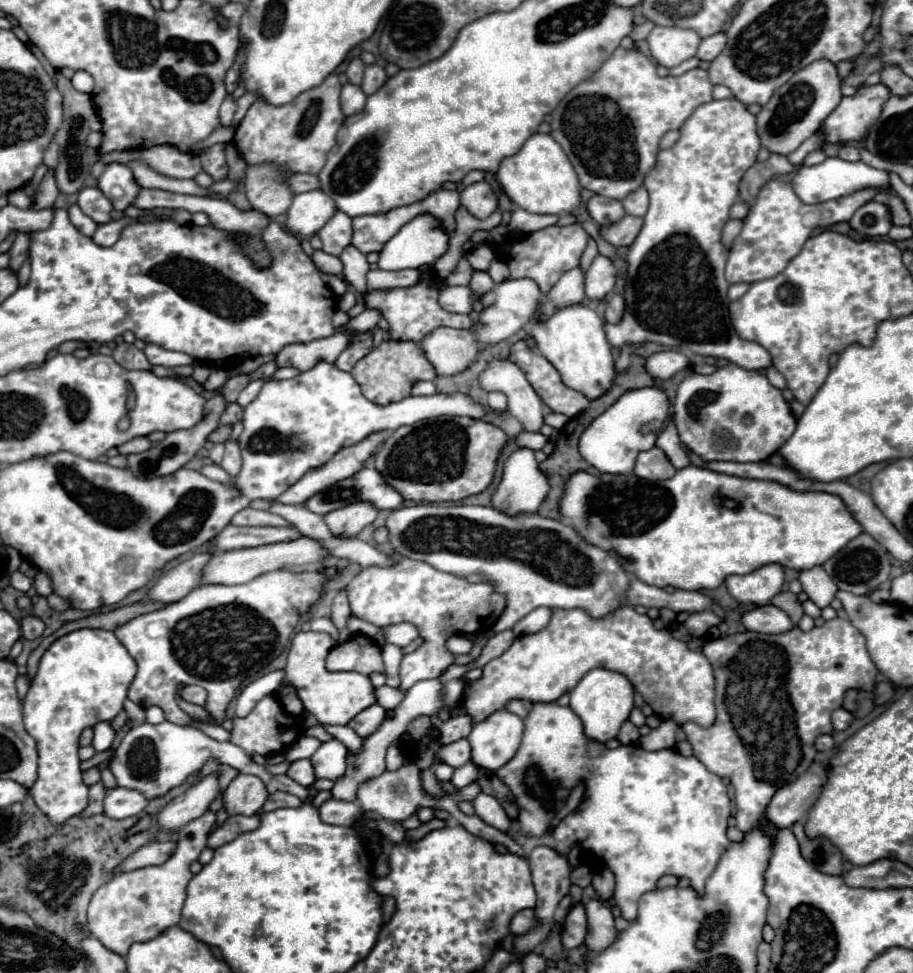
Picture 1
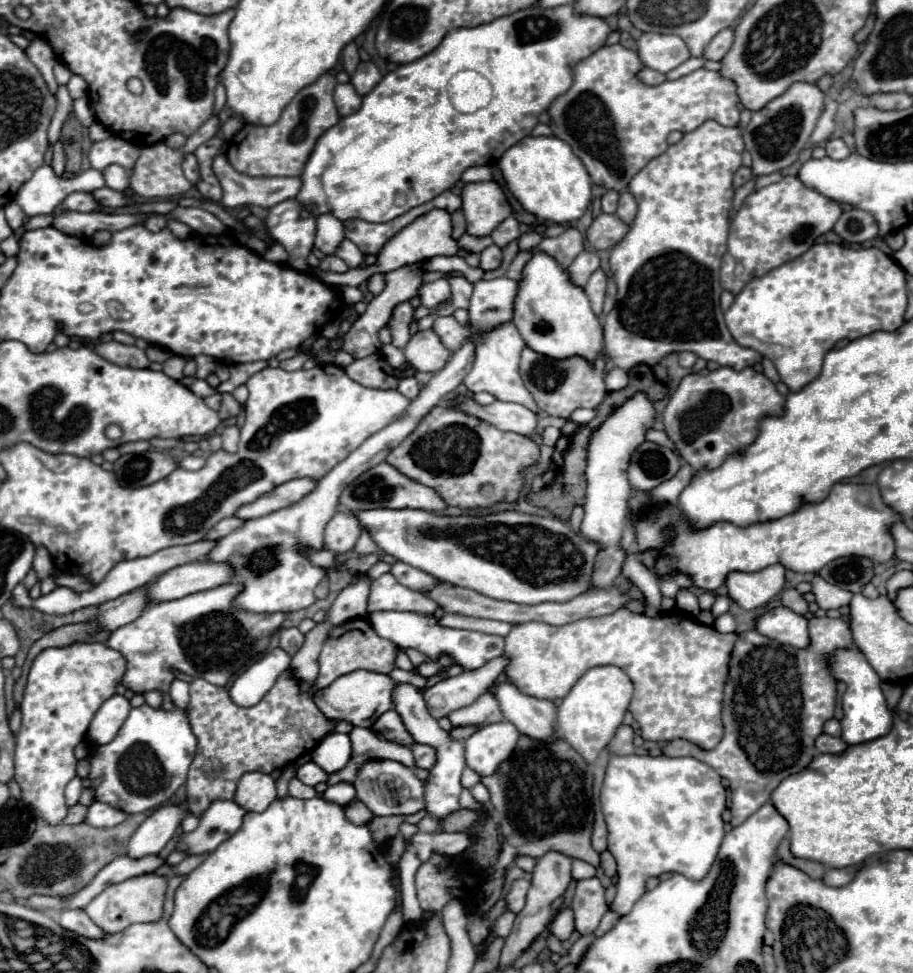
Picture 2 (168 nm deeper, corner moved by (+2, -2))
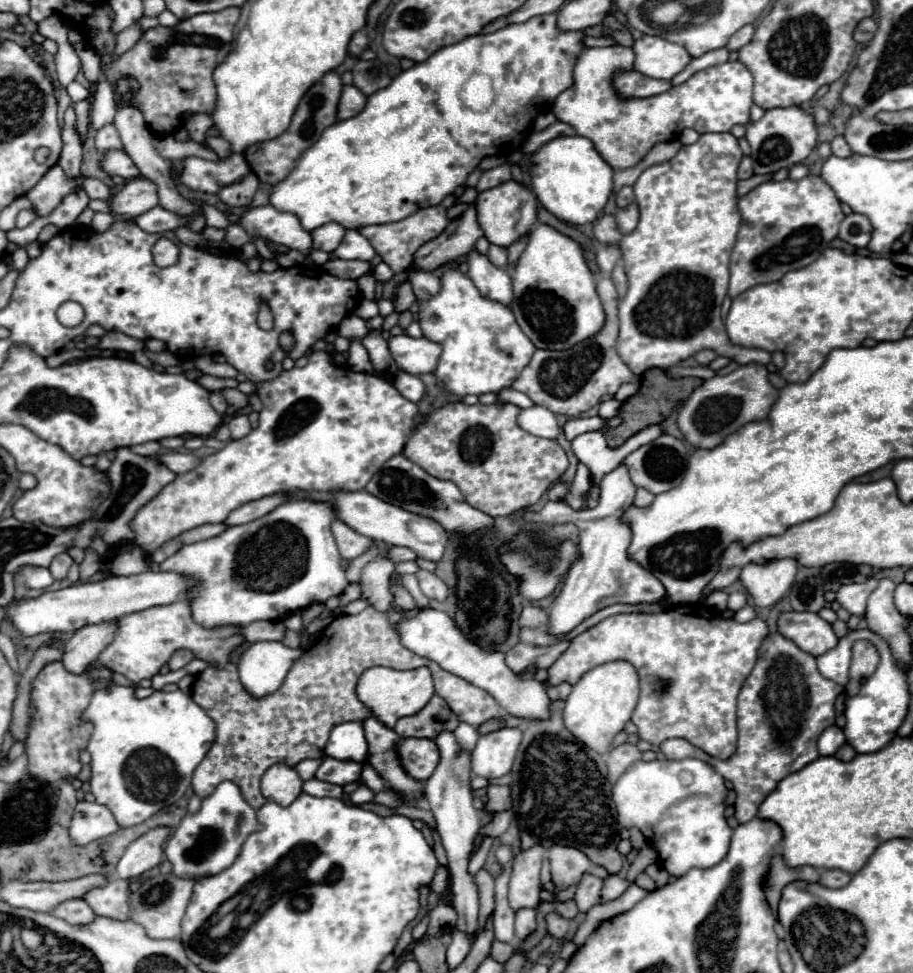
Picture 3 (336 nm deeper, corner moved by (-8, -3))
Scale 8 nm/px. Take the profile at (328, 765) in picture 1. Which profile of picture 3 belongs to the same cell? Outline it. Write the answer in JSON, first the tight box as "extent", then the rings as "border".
{"extent":[326,721,368,761],"border":[[[362,721],[338,723],[330,731],[326,755],[340,761],[364,761],[368,755],[368,743],[364,737]]]}

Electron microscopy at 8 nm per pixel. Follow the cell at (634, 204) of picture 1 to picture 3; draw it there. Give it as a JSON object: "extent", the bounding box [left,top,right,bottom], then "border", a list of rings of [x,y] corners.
{"extent":[614,203,640,235],"border":[[[630,203],[628,207],[624,207],[624,209],[618,209],[614,217],[616,217],[618,229],[620,229],[620,231],[626,235],[626,233],[634,231],[634,227],[638,225],[638,219],[640,219],[638,205],[636,205],[636,203]]]}

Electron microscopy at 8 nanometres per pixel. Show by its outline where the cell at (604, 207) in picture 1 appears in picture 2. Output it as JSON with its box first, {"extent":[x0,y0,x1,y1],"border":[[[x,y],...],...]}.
{"extent":[602,190,618,214],"border":[[[610,190],[610,192],[606,192],[604,196],[602,196],[602,212],[604,214],[614,214],[616,212],[616,208],[618,208],[618,192],[614,192],[614,190]]]}

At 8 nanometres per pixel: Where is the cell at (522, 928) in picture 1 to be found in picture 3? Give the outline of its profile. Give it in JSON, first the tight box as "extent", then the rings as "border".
{"extent":[494,869,514,943],"border":[[[510,869],[496,877],[496,907],[494,907],[494,937],[504,943],[514,943],[514,909],[508,905]]]}

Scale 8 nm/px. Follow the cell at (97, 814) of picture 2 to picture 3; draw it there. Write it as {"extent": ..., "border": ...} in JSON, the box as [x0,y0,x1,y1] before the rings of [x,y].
{"extent":[68,801,120,845],"border":[[[76,801],[68,827],[70,843],[88,845],[96,839],[104,839],[116,833],[118,829],[120,827],[114,821],[114,815],[110,813],[108,807],[90,801]]]}

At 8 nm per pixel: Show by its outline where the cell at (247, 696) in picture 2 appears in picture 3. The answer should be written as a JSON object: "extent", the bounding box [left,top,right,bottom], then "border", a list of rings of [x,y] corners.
{"extent":[239,641,302,697],"border":[[[280,641],[252,643],[240,655],[239,679],[254,697],[270,695],[282,685],[288,669],[302,653],[302,649],[290,649]]]}

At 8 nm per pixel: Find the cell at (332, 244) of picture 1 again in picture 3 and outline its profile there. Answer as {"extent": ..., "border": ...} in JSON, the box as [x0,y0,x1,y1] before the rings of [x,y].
{"extent":[310,223,346,253],"border":[[[326,223],[326,225],[318,227],[318,229],[314,229],[310,233],[312,241],[314,241],[314,249],[322,249],[322,251],[332,253],[340,245],[340,241],[344,237],[344,231],[346,229],[342,225],[338,225],[338,223]]]}

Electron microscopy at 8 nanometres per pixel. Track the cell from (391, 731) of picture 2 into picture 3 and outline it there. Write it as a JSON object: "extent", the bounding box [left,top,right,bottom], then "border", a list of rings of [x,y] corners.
{"extent":[394,695,458,739],"border":[[[438,695],[416,715],[398,719],[394,731],[400,737],[428,737],[436,739],[442,731],[454,731],[458,727],[458,717],[450,711],[446,701]]]}

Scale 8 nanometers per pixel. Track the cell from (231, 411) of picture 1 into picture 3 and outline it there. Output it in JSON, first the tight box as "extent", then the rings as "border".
{"extent":[222,389,248,411],"border":[[[222,389],[222,395],[230,405],[228,409],[232,409],[232,411],[238,411],[248,403],[248,397],[244,393],[240,393],[238,389]]]}

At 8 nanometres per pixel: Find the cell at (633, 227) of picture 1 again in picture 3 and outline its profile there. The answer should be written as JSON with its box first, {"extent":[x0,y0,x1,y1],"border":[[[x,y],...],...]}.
{"extent":[594,215,622,245],"border":[[[602,215],[596,223],[594,223],[594,239],[606,245],[618,243],[622,239],[622,233],[616,227],[616,219],[614,215]]]}

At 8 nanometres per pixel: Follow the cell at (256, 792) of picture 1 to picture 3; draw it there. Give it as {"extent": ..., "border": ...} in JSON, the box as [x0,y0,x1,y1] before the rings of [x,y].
{"extent":[262,763,302,807],"border":[[[284,763],[272,765],[262,777],[262,795],[288,807],[302,793],[302,779],[294,767]]]}

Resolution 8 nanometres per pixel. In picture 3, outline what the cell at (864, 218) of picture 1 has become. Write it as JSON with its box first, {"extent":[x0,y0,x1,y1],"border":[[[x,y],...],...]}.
{"extent":[840,213,872,247],"border":[[[850,213],[840,223],[840,239],[854,245],[854,247],[866,247],[872,235],[870,221],[860,213]]]}

